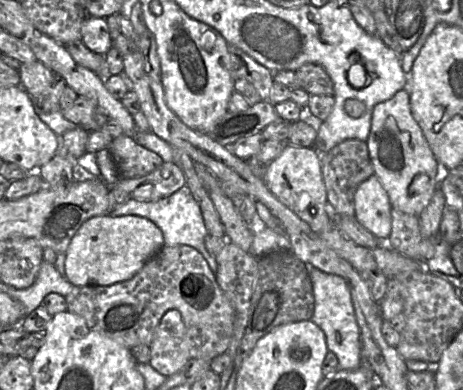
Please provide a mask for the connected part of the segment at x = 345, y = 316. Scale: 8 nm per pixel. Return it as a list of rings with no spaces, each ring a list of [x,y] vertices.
[[[313,265],[307,266],[315,300],[310,320],[324,332],[327,348],[337,356],[339,369],[357,369],[361,366],[361,339],[350,289],[341,276],[323,272]]]

